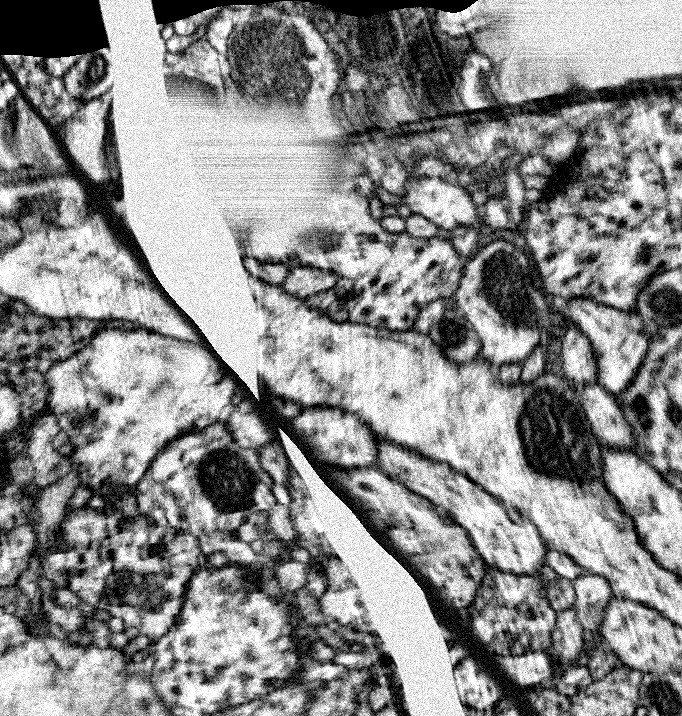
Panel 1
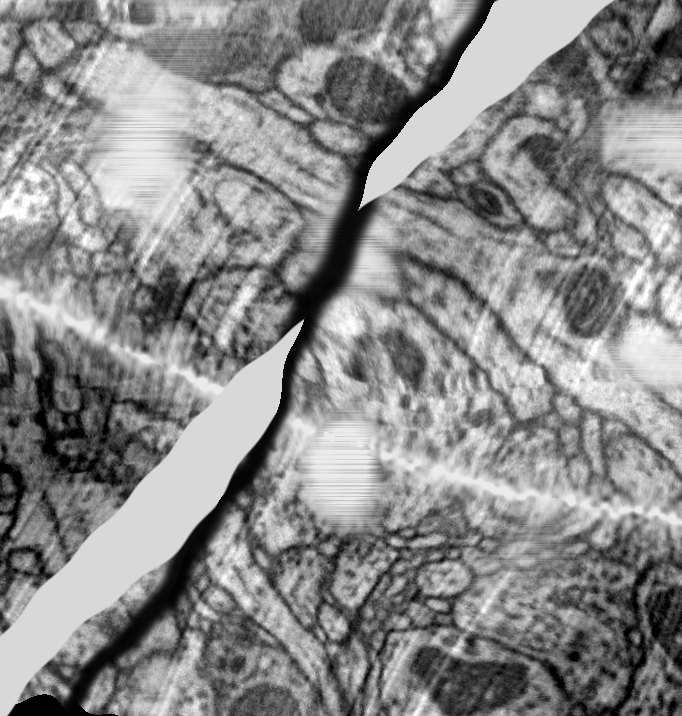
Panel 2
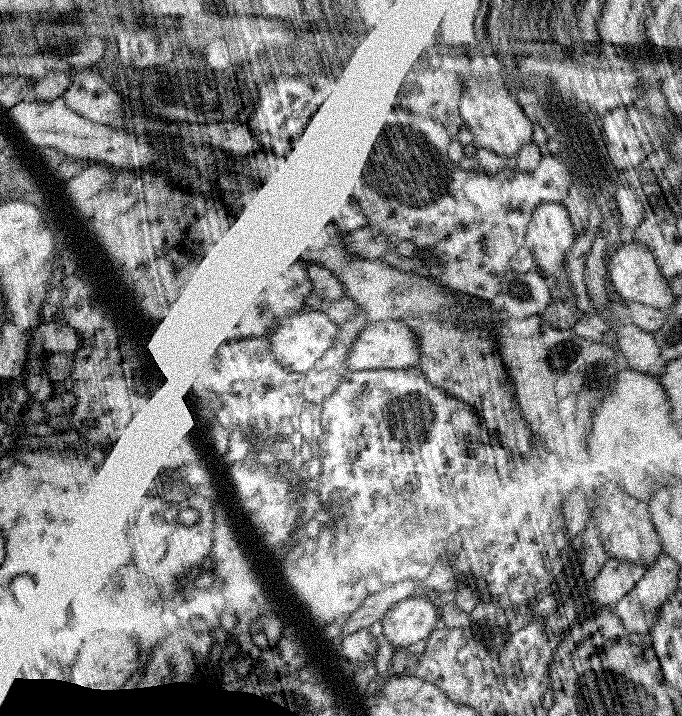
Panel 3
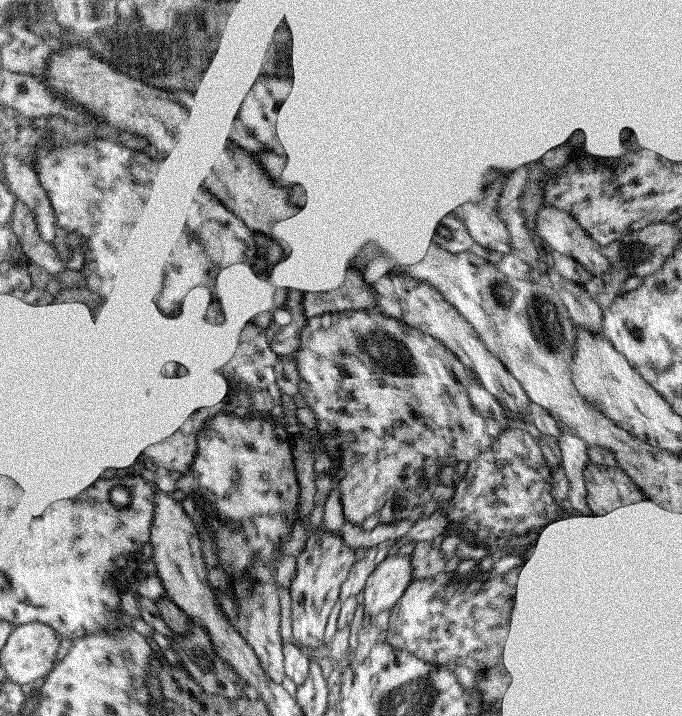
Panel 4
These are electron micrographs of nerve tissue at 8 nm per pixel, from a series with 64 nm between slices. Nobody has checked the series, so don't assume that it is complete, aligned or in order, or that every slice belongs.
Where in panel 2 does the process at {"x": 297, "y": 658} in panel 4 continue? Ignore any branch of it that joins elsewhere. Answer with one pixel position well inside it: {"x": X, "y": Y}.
{"x": 336, "y": 628}

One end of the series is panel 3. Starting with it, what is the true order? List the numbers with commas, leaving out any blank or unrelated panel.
3, 4, 2, 1

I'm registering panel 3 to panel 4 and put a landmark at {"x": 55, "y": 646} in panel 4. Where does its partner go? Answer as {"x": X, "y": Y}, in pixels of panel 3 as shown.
{"x": 127, "y": 667}

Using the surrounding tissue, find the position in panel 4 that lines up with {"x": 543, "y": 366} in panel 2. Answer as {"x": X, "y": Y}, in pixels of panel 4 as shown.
{"x": 522, "y": 381}

